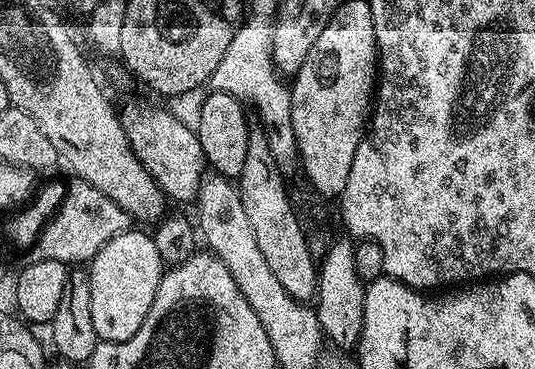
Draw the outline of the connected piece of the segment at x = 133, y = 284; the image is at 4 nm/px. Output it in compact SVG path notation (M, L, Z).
M137 228L125 230L120 236L108 240L96 252L88 262L88 273L92 288L92 328L96 328L99 339L103 342L123 342L136 336L140 324L144 324L144 316L148 316L148 308L152 308L156 288L164 273L164 263L160 252L156 252L153 237Z

